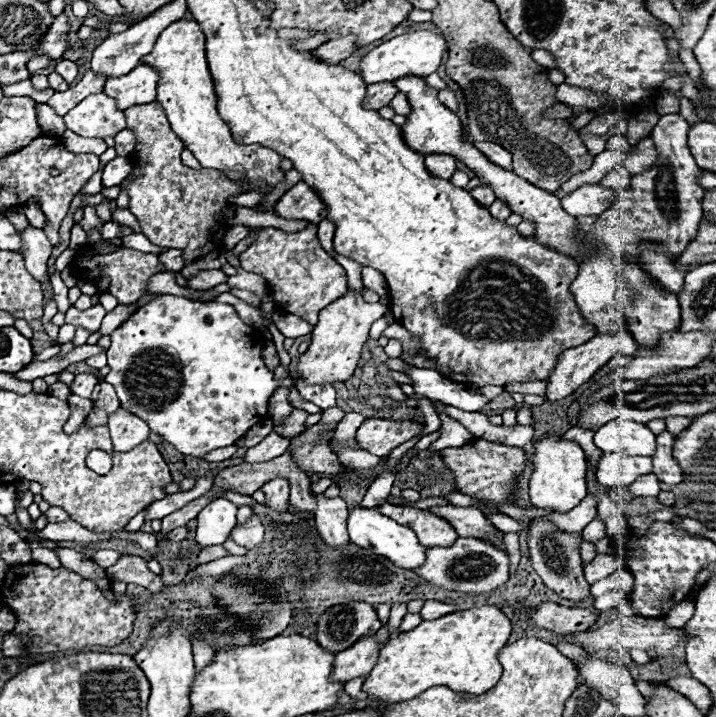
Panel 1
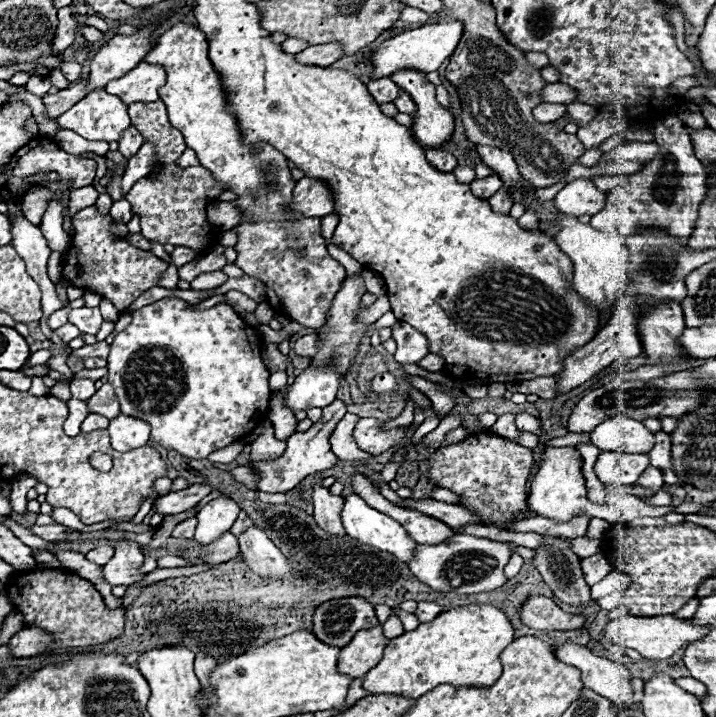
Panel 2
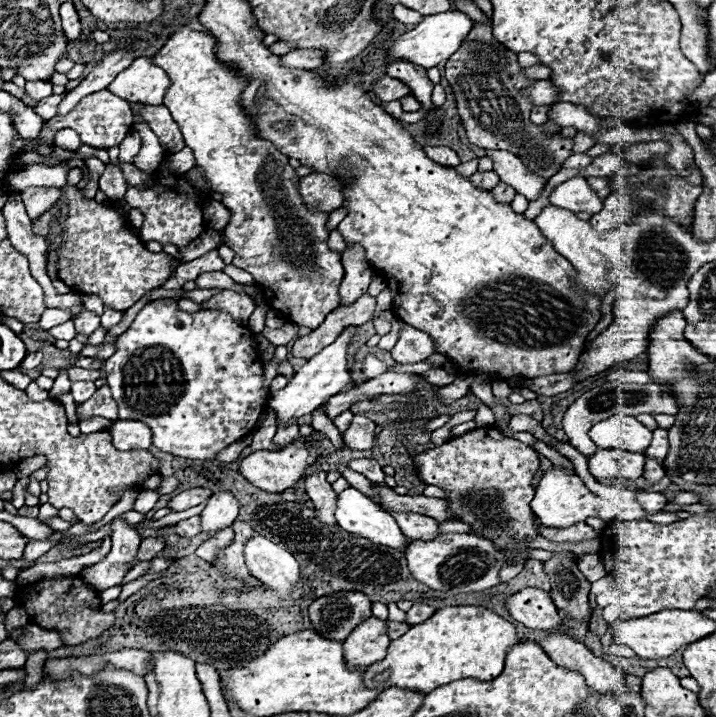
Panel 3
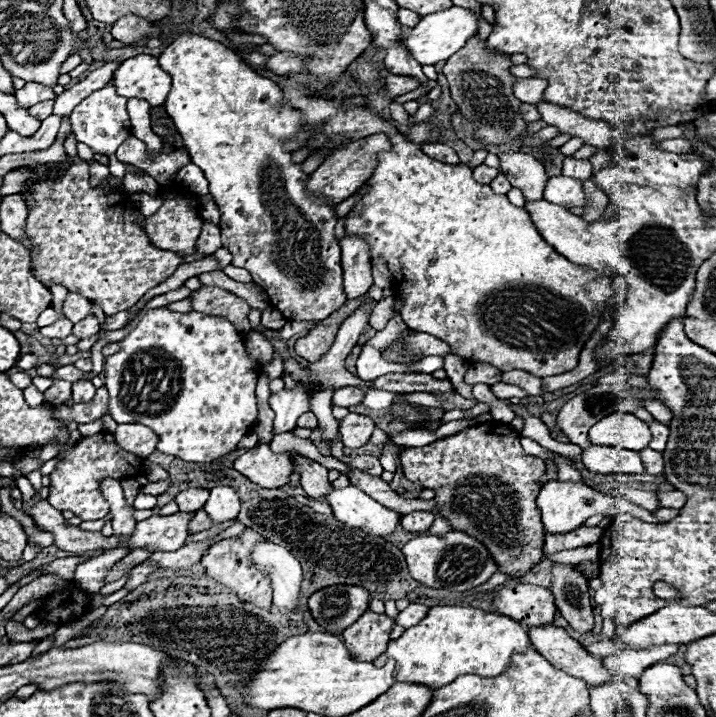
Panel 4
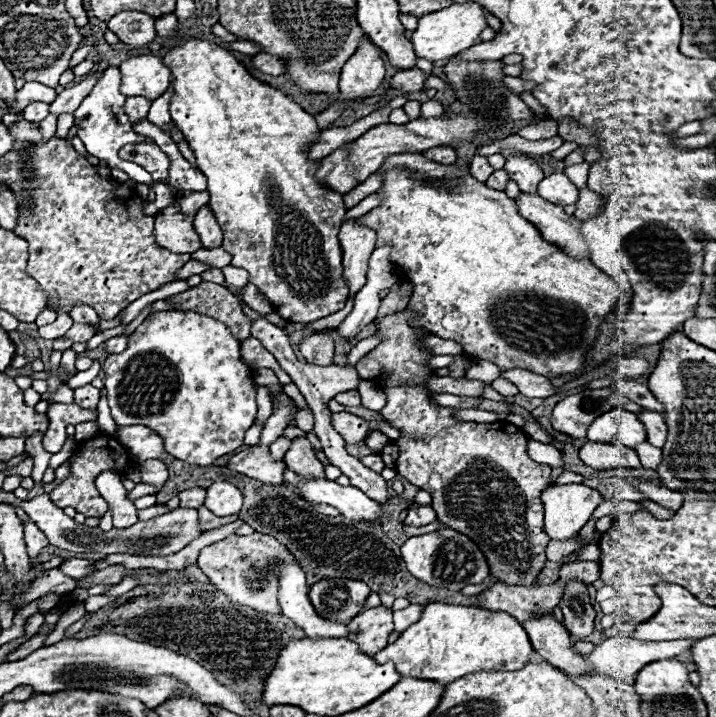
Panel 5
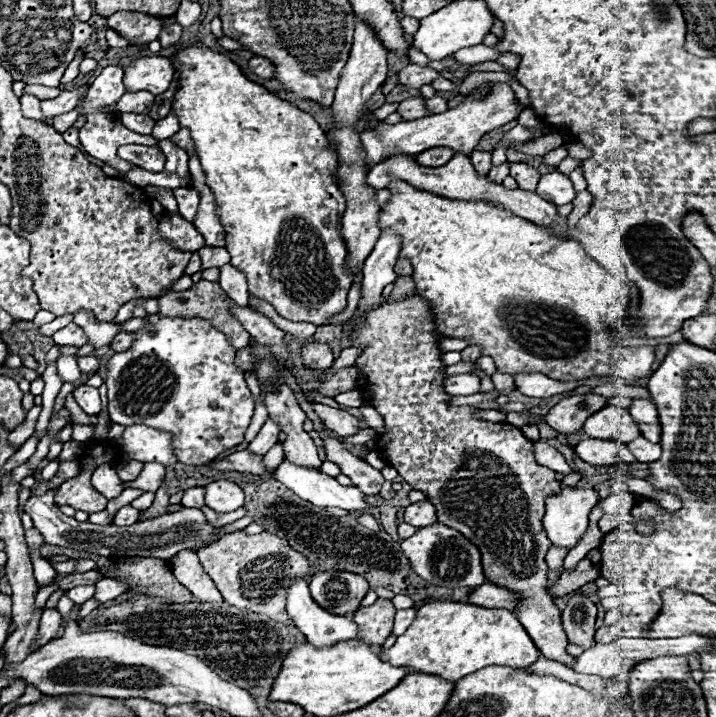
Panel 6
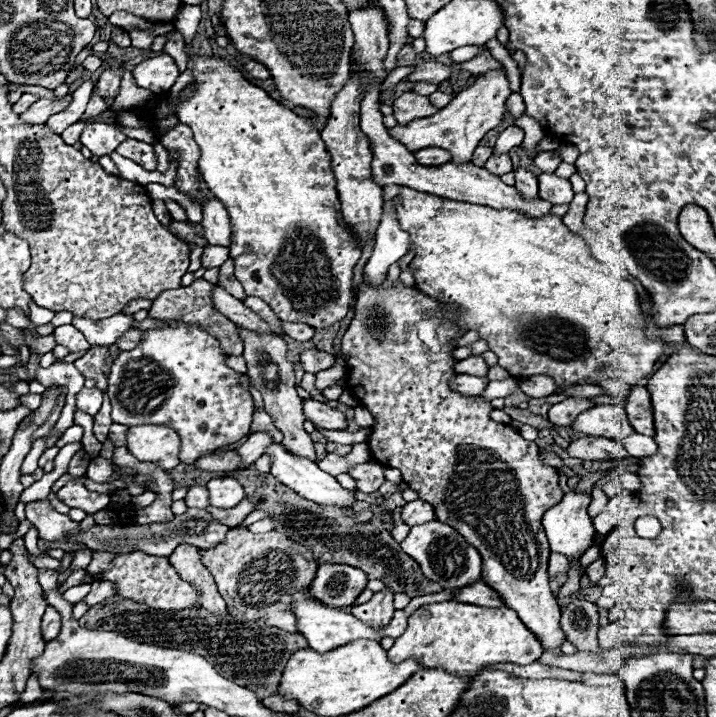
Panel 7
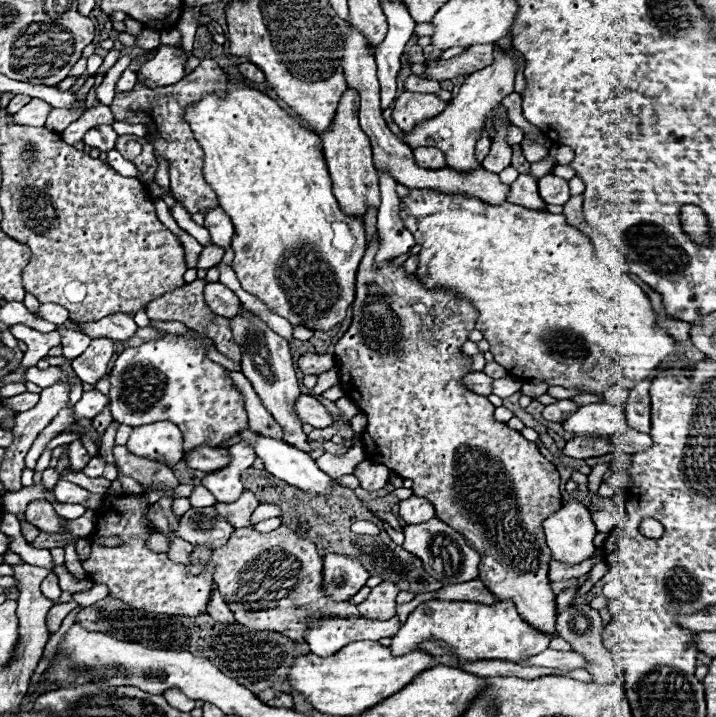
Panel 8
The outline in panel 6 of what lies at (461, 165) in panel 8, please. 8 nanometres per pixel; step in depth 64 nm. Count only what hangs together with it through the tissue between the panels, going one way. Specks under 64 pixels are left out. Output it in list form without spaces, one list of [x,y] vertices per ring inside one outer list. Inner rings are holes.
[[[494,82],[490,86],[490,92],[484,94],[482,98],[468,94],[468,96],[462,98],[462,102],[458,106],[448,108],[446,112],[424,116],[424,118],[418,118],[418,120],[410,120],[410,122],[398,122],[394,126],[382,122],[382,124],[378,124],[378,128],[362,132],[362,144],[366,146],[366,162],[372,168],[374,164],[382,162],[382,158],[390,156],[392,152],[418,154],[418,152],[424,152],[426,148],[434,148],[434,146],[454,148],[456,154],[470,156],[470,152],[476,148],[476,144],[480,142],[480,138],[486,132],[490,132],[498,126],[504,126],[510,120],[518,118],[520,110],[516,108],[514,100],[516,100],[514,92],[510,90],[508,84]]]

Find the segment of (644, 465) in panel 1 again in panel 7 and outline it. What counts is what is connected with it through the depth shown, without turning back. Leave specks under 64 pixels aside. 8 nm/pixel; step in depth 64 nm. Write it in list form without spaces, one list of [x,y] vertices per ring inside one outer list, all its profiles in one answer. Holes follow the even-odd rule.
[[[586,436],[570,442],[566,452],[578,460],[610,460],[610,458],[628,456],[624,446],[620,446],[616,440],[594,438],[594,436]]]

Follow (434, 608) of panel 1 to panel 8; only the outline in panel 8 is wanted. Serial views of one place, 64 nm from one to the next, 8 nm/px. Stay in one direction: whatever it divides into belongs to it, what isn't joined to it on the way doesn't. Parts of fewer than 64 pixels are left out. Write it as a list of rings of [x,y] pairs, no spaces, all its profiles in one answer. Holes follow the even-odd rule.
[[[318,616],[314,620],[314,628],[308,628],[306,642],[310,644],[310,650],[320,656],[332,656],[338,652],[338,648],[344,648],[346,644],[354,640],[380,640],[380,638],[392,638],[398,632],[398,618],[390,620],[348,620],[340,616]]]

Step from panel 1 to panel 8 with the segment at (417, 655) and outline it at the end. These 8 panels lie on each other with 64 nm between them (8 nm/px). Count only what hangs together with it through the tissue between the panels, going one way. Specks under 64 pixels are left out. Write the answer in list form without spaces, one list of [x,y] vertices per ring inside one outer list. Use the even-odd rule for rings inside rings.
[[[428,600],[418,604],[406,624],[392,636],[392,654],[400,656],[410,650],[418,650],[418,644],[424,640],[444,640],[460,660],[508,660],[520,662],[522,658],[534,656],[548,648],[550,636],[534,626],[530,626],[518,610],[514,602],[498,600],[494,604],[480,602],[442,602]]]

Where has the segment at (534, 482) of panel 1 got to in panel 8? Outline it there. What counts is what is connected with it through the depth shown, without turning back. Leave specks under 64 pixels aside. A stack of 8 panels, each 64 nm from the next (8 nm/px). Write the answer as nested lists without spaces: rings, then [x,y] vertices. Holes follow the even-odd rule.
[[[570,500],[566,502],[556,514],[552,514],[550,518],[544,520],[544,532],[546,532],[546,542],[548,548],[552,550],[552,558],[562,562],[562,564],[580,564],[584,560],[588,560],[594,554],[594,536],[596,536],[596,526],[590,518],[590,512],[584,504]]]

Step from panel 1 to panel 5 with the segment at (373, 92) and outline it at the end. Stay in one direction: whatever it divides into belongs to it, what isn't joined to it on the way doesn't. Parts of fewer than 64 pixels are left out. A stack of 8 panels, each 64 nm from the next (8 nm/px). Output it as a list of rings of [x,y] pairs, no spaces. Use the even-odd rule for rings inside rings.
[[[420,68],[400,70],[400,72],[396,72],[396,74],[392,76],[390,86],[392,86],[392,88],[398,88],[398,90],[404,90],[404,92],[416,92],[416,90],[422,90],[426,78],[428,78],[428,74],[422,72]]]

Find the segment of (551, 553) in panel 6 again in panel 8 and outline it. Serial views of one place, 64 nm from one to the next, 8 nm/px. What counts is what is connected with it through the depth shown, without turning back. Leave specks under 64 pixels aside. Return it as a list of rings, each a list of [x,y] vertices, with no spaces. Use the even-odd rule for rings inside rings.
[[[598,555],[589,558],[586,562],[578,564],[578,566],[566,566],[566,564],[560,564],[560,562],[552,562],[550,564],[550,570],[548,570],[548,576],[552,582],[564,582],[564,580],[572,580],[572,578],[580,578],[582,574],[588,574],[590,568],[602,560],[603,555]]]

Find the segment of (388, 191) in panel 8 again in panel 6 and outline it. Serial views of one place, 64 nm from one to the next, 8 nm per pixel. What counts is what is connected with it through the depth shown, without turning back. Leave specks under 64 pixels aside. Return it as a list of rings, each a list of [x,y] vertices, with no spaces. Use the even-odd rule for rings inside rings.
[[[392,228],[382,230],[374,250],[370,252],[362,268],[362,276],[364,276],[362,278],[362,298],[354,314],[356,320],[364,316],[362,312],[366,312],[368,308],[374,308],[382,298],[384,286],[396,280],[394,264],[398,260],[400,250],[402,250],[402,236],[398,236]]]

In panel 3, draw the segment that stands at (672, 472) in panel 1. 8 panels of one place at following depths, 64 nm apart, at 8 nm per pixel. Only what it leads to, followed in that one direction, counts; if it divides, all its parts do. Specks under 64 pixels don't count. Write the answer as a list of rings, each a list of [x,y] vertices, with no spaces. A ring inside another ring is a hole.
[[[656,428],[656,430],[654,430],[652,444],[648,446],[646,454],[652,456],[652,458],[656,458],[656,460],[660,460],[660,462],[664,462],[666,452],[668,452],[668,430],[664,430],[664,428]]]

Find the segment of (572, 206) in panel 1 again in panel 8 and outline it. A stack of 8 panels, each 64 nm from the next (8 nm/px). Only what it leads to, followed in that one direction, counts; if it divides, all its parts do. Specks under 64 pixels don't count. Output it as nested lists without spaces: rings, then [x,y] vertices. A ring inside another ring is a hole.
[[[546,174],[542,178],[538,178],[538,188],[540,188],[540,196],[546,204],[566,204],[570,200],[570,190],[568,190],[568,182],[554,176],[554,174]]]

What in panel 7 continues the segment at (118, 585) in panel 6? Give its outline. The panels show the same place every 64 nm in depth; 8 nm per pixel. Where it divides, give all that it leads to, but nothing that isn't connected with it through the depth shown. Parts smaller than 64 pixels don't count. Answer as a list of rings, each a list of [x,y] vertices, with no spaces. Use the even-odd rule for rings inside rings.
[[[94,580],[92,590],[86,594],[86,598],[82,602],[86,602],[88,606],[94,606],[94,604],[98,604],[98,602],[110,598],[110,596],[114,596],[114,588],[106,580],[100,580],[100,582]]]

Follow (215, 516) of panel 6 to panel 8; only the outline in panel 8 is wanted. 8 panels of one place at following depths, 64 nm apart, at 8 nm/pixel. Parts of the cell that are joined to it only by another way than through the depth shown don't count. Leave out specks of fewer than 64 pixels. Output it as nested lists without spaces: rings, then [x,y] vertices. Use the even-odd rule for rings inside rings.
[[[244,490],[240,494],[240,498],[236,502],[230,502],[230,504],[216,504],[216,512],[220,516],[226,516],[226,520],[234,526],[234,528],[250,528],[254,526],[250,522],[250,516],[254,512],[254,508],[258,506],[260,502],[256,500],[256,496],[250,492],[250,490]]]

